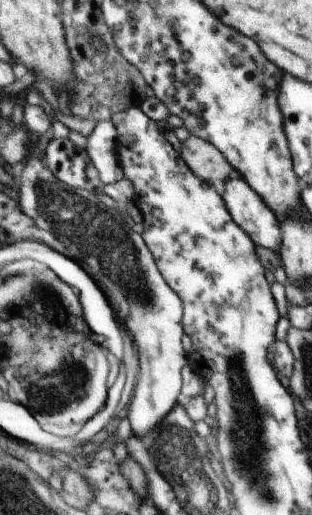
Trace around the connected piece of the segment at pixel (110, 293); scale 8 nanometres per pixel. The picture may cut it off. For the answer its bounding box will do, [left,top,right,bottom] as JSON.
[17,154,189,438]

